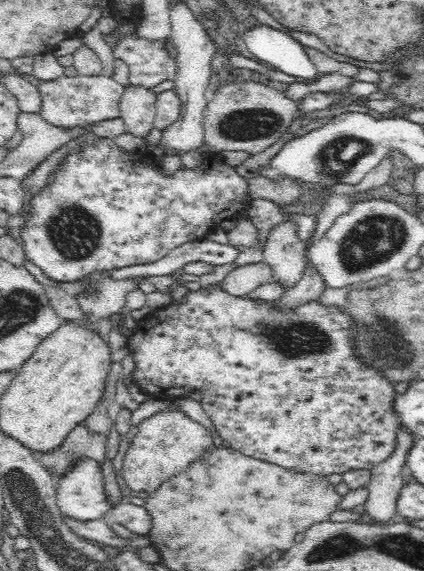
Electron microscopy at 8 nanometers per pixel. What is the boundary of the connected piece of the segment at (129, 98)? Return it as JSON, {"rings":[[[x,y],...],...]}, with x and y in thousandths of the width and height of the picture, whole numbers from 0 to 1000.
{"rings":[[[333,151],[297,152],[276,182],[295,231],[340,240],[361,226],[363,161]]]}

